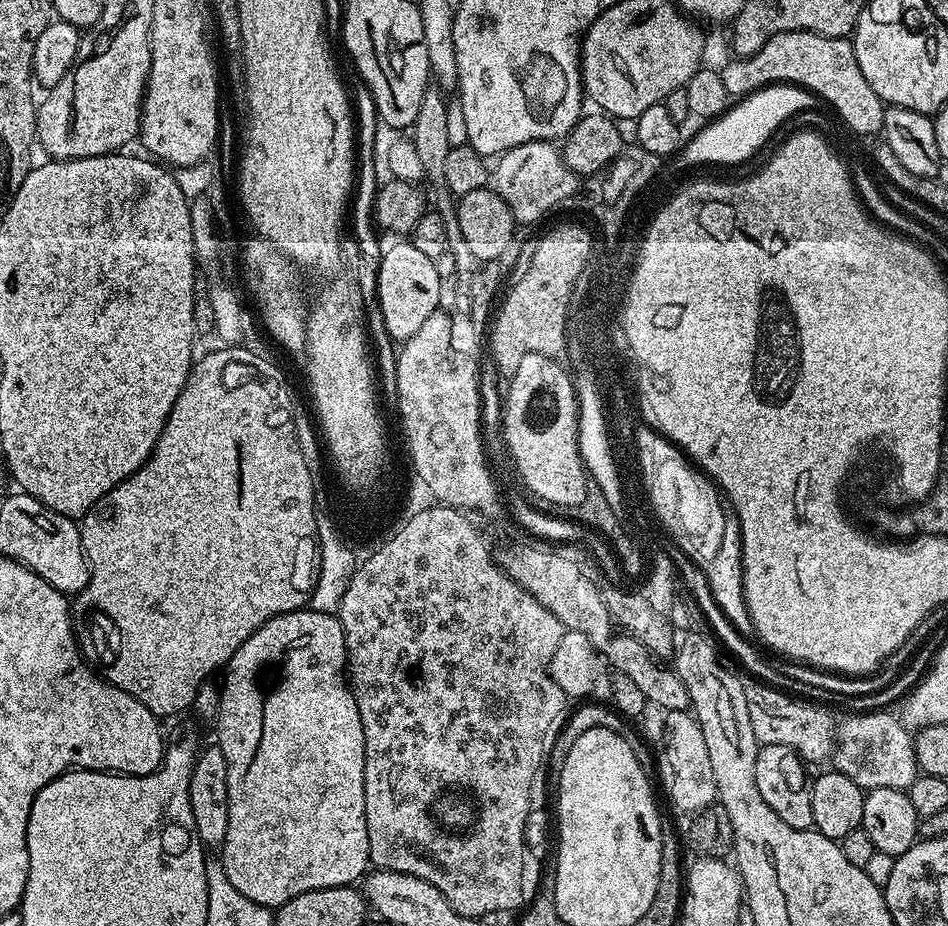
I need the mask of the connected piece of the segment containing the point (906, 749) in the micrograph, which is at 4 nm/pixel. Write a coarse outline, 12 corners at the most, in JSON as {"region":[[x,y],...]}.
{"region":[[888,710],[837,725],[833,767],[866,792],[907,791],[913,735]]}

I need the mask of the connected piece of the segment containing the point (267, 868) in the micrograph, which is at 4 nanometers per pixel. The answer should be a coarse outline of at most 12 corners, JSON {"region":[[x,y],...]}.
{"region":[[339,615],[228,659],[218,859],[270,909],[369,871]]}

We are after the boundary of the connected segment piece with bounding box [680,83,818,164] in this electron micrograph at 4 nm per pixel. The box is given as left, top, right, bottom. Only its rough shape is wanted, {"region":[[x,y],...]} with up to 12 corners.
{"region":[[794,84],[739,99],[683,145],[688,164],[738,164],[818,104]]}

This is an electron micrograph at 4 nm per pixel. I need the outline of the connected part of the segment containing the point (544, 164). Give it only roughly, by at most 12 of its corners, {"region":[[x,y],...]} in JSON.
{"region":[[547,140],[501,152],[494,190],[517,225],[576,192]]}

